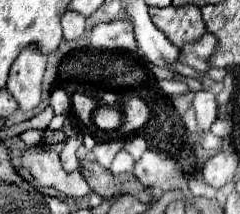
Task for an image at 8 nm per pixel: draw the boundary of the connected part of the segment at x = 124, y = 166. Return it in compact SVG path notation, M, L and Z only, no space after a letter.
M121 149L117 155L115 155L115 159L113 159L113 163L111 163L111 173L113 175L121 175L121 173L127 173L127 171L133 171L133 157L125 151L125 149Z

